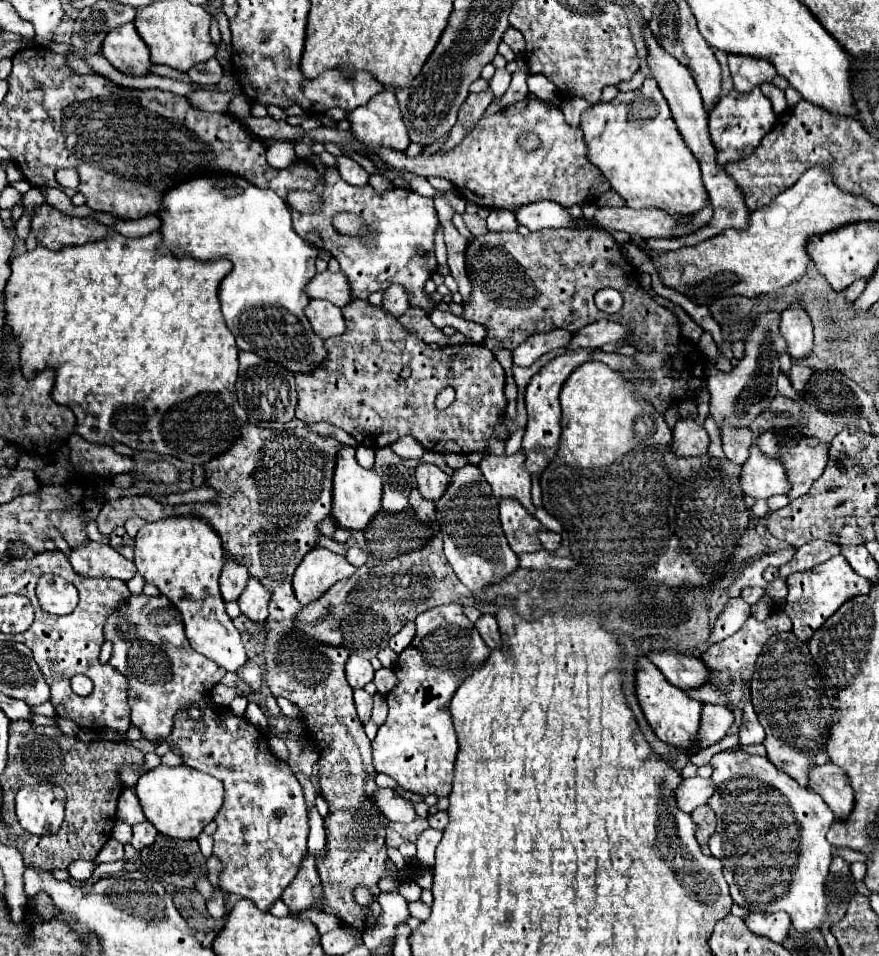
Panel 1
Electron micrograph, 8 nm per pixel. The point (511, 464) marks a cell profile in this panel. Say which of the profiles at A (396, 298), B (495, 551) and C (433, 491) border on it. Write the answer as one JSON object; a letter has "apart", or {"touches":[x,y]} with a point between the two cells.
{"A":"apart","B":{"touches":[488,483]},"C":"apart"}

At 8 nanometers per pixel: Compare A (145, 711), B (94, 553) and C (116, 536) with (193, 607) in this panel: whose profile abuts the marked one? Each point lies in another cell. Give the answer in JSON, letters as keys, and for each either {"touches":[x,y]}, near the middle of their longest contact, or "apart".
{"A":{"touches":[186,636]},"B":{"touches":[134,565]},"C":{"touches":[133,548]}}

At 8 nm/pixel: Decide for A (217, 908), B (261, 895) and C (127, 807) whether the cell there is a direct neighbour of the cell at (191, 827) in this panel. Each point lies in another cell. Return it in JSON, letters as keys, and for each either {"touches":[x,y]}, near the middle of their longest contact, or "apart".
{"A":"apart","B":{"touches":[214,777]},"C":{"touches":[140,804]}}

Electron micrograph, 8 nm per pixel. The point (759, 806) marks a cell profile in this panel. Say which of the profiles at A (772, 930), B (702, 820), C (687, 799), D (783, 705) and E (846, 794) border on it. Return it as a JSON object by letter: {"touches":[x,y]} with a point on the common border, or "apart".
{"A":{"touches":[775,911]},"B":{"touches":[715,822]},"C":{"touches":[714,790]},"D":{"touches":[785,773]},"E":{"touches":[824,801]}}

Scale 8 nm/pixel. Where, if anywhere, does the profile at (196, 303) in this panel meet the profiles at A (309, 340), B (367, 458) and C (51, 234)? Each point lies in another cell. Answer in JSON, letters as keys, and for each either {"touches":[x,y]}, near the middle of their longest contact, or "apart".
{"A":{"touches":[218,286]},"B":"apart","C":{"touches":[72,244]}}

